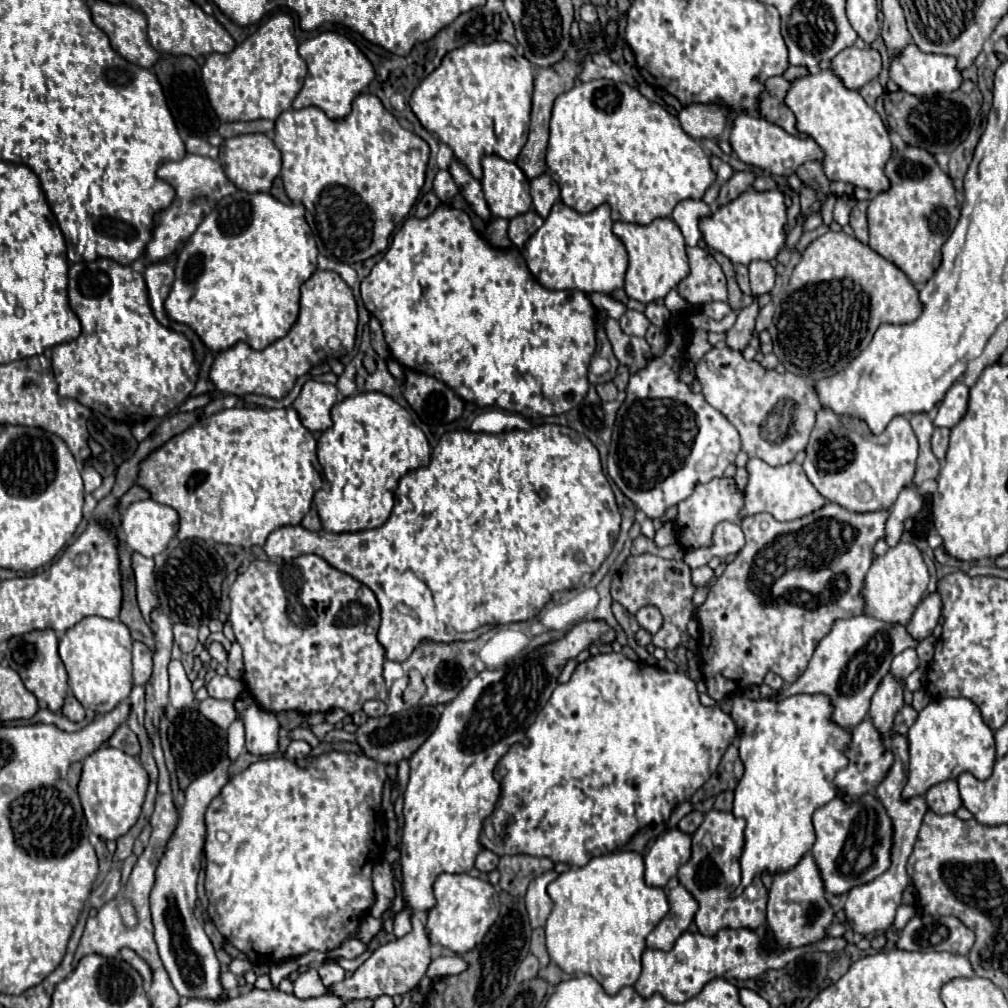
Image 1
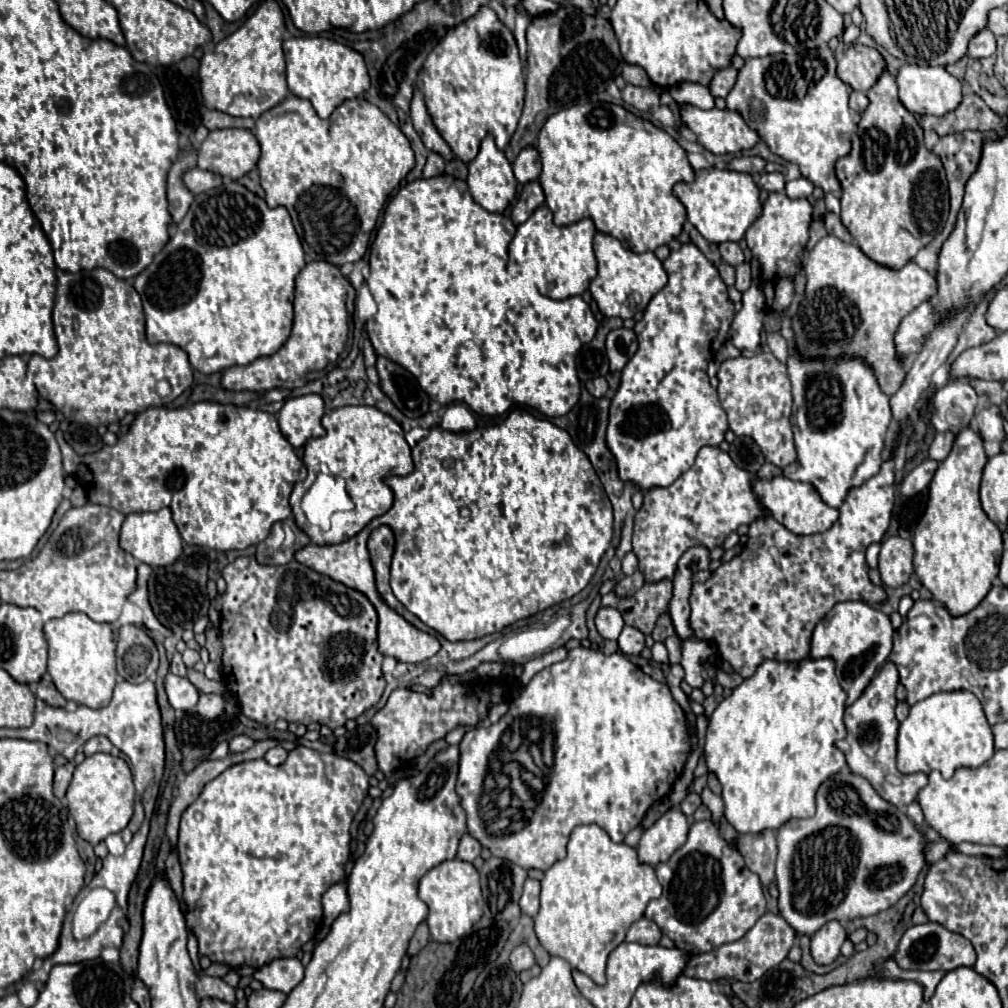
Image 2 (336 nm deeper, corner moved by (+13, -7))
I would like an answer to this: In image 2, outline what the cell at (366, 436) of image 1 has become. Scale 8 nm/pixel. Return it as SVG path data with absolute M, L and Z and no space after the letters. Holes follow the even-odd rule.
M340 407L322 417L322 425L326 435L322 439L309 439L304 445L303 463L308 469L308 477L294 485L290 495L290 505L294 511L296 525L310 537L316 545L334 545L342 543L356 533L360 533L374 517L384 515L392 507L392 489L386 485L386 477L390 475L408 475L414 469L410 447L404 439L402 427L386 413L376 407ZM316 473L340 475L348 483L348 495L354 501L354 509L348 513L348 525L332 525L330 531L322 531L308 523L304 511L300 509L300 501L308 487L312 485Z

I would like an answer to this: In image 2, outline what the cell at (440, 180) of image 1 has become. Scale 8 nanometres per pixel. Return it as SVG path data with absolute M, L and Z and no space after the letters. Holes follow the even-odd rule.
M430 153L428 155L428 161L424 165L424 177L436 177L436 175L442 175L444 173L444 167L446 167L446 161L442 159L442 155L438 153Z

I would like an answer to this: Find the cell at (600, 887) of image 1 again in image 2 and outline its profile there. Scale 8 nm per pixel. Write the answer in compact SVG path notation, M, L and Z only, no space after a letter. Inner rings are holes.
M598 825L574 827L566 851L568 855L562 861L554 863L542 879L540 911L534 917L536 935L550 955L566 959L574 969L586 973L594 983L604 985L606 959L610 951L624 941L630 925L644 915L648 901L662 895L662 885L656 879L654 867L638 861L638 853L634 847L628 847L626 843L614 843Z

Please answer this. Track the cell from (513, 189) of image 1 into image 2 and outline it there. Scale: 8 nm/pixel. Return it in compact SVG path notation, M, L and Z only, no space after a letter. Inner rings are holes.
M486 135L480 143L480 153L468 163L468 189L472 193L472 199L490 213L504 213L506 207L516 199L516 177L512 173L512 165L506 159L506 155L496 147L494 137Z

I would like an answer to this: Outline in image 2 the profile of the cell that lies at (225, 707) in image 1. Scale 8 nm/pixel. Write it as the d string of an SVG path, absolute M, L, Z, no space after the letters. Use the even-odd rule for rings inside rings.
M200 695L198 701L198 713L206 719L216 719L224 713L224 699L222 695Z

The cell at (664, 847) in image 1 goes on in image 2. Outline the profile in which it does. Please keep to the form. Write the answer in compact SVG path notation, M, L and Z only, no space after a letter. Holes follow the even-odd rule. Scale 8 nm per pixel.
M680 809L666 811L650 829L644 831L636 847L638 859L648 865L658 865L666 861L678 847L686 843L688 817Z

